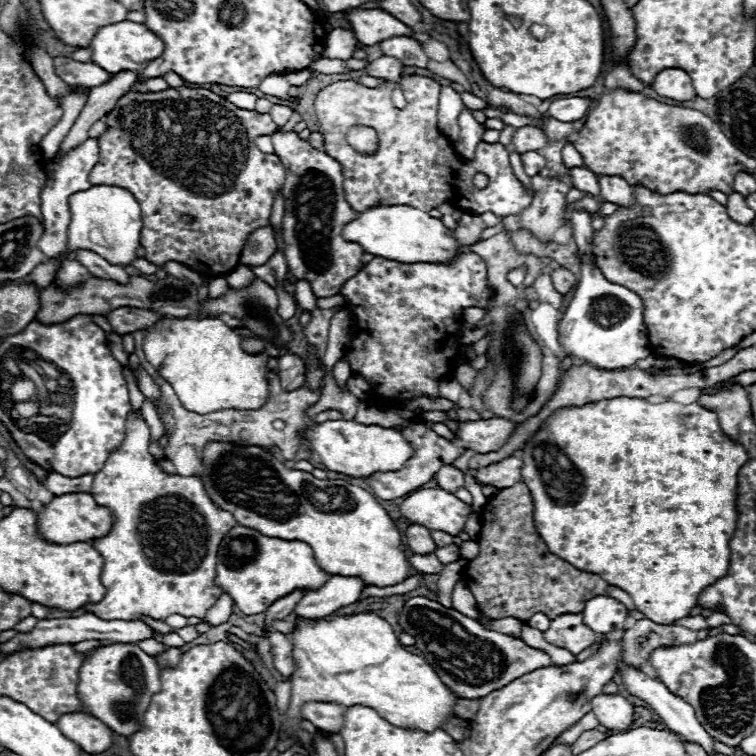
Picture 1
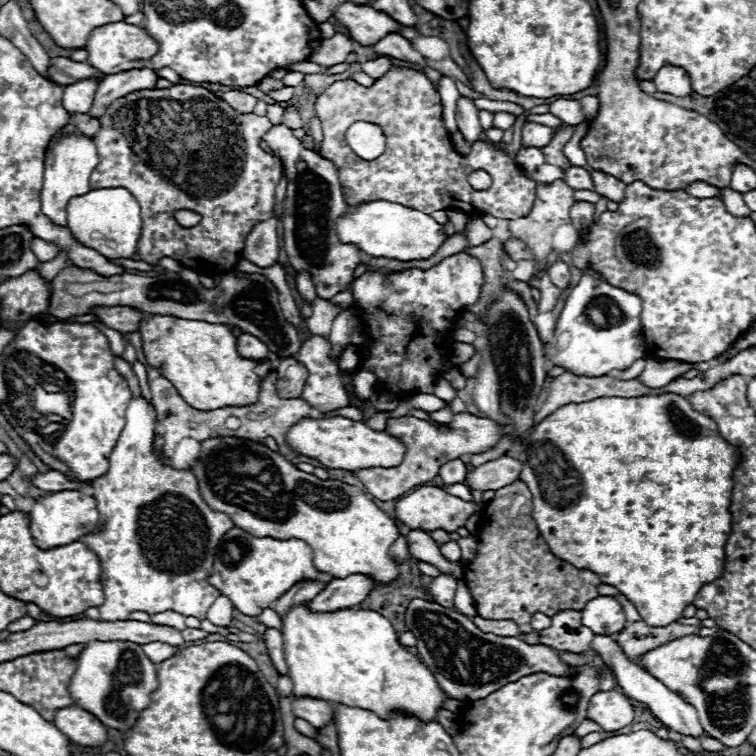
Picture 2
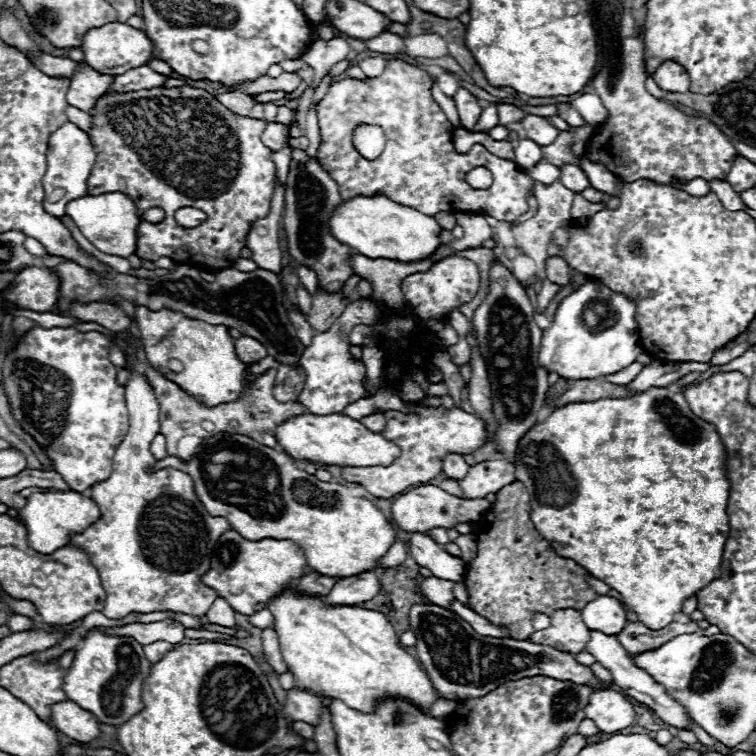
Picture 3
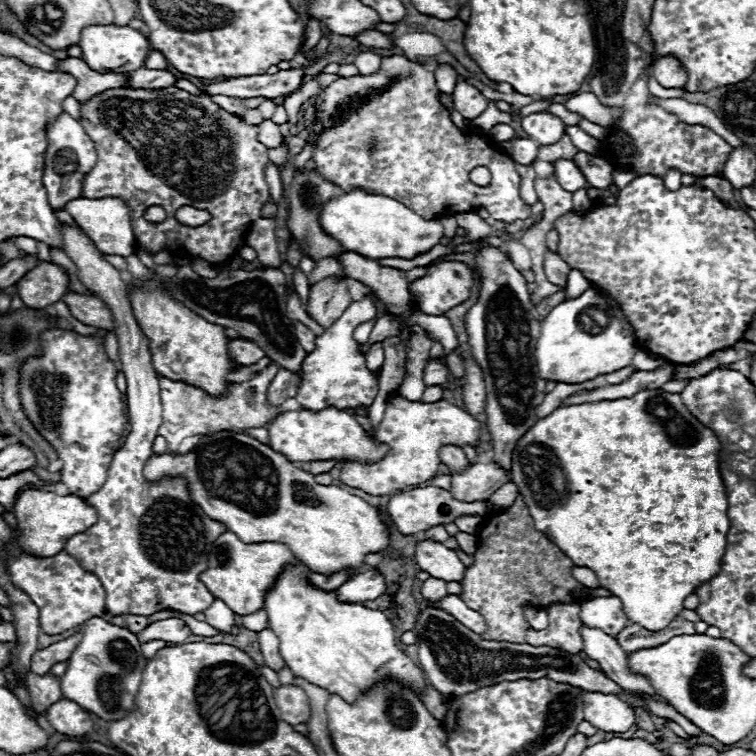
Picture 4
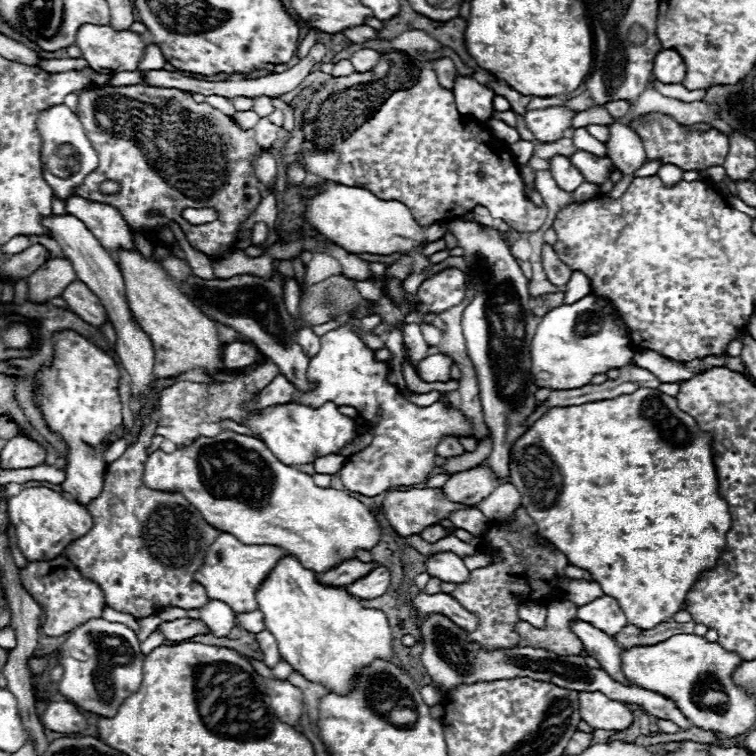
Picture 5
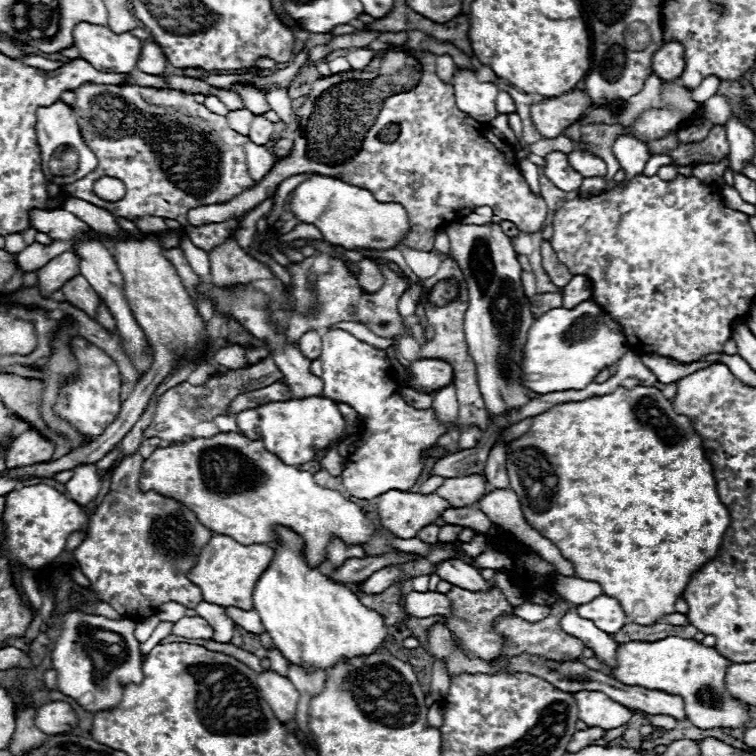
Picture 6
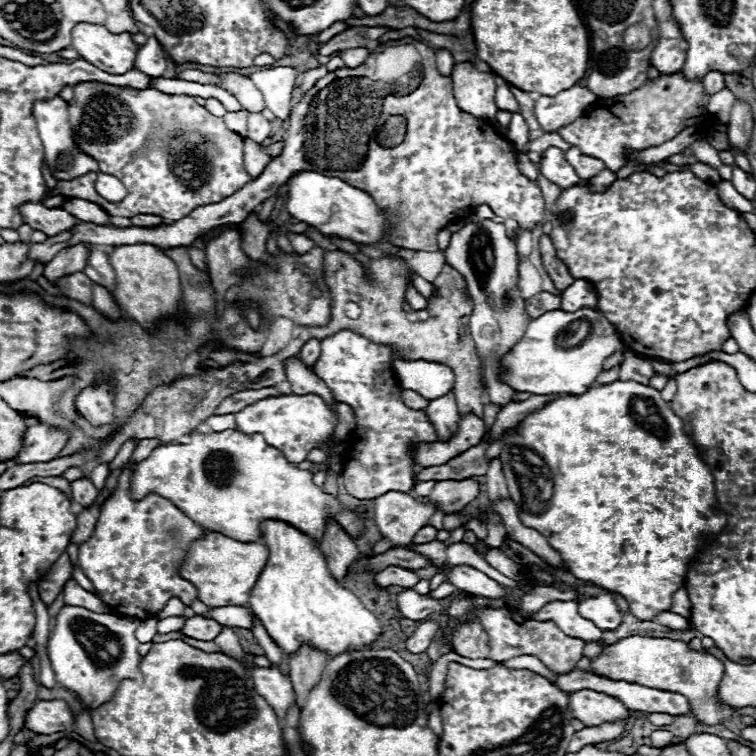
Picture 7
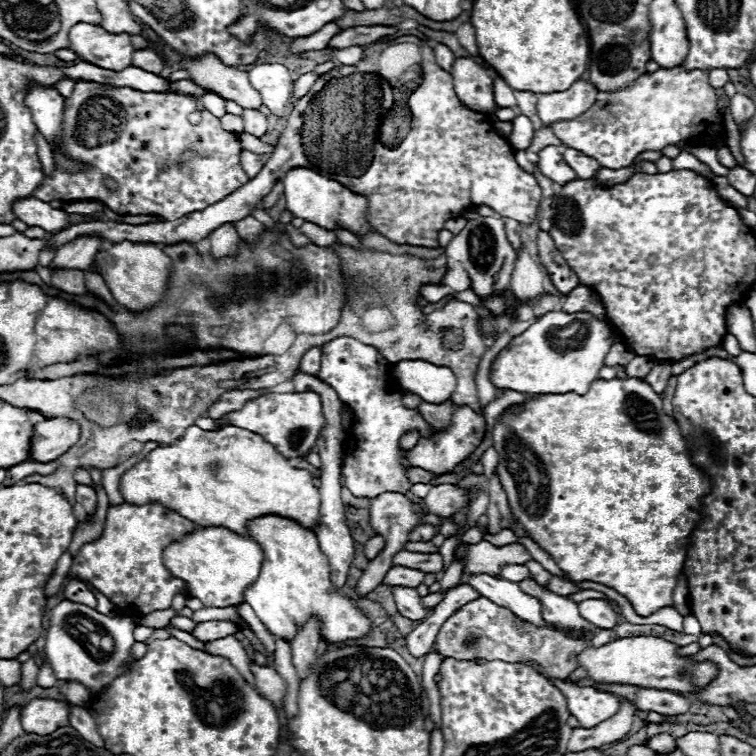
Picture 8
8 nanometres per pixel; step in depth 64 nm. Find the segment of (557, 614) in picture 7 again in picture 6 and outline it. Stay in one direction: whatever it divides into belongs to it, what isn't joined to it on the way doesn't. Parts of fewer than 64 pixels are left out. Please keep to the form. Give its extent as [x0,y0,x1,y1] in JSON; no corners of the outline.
[514,602,618,668]

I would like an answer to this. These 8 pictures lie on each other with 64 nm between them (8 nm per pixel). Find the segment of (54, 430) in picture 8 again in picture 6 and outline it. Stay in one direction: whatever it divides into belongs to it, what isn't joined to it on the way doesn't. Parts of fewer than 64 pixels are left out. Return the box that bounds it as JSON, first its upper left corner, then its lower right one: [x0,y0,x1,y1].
[4,430,54,468]

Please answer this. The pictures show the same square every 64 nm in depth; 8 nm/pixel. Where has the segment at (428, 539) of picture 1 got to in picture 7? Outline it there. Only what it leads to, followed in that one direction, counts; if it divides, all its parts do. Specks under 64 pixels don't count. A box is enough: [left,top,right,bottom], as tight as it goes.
[444,564,506,598]

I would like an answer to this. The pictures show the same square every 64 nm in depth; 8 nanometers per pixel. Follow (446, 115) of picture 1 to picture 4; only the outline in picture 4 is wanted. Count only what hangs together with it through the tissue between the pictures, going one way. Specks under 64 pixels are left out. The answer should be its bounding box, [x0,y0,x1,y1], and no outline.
[434,64,462,94]

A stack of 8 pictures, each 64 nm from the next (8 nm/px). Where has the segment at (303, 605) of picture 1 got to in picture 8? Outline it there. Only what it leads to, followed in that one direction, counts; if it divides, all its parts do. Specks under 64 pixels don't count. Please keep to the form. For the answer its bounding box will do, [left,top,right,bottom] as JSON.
[382,566,424,588]

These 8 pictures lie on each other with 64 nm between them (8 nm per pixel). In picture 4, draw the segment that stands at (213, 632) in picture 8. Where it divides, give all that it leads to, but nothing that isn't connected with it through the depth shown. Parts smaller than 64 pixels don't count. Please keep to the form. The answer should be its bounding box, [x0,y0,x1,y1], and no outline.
[136,618,190,644]

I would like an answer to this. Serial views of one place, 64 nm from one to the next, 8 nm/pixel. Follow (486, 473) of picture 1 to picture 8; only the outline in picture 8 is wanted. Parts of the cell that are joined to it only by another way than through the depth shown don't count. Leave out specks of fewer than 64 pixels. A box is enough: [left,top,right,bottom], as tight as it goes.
[424,484,470,518]

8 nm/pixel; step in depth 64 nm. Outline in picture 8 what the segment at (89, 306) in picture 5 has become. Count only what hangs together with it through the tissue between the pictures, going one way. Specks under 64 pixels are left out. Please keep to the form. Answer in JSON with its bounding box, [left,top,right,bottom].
[52,270,88,296]

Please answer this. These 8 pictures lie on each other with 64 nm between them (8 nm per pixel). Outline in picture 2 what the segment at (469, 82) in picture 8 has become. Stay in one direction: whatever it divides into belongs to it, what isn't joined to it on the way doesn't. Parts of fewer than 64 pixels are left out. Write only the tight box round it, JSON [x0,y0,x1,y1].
[456,96,484,144]

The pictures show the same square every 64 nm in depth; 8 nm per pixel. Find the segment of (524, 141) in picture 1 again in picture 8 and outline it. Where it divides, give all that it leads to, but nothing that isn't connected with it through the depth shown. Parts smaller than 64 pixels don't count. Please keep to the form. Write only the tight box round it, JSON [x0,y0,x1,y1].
[536,80,598,126]

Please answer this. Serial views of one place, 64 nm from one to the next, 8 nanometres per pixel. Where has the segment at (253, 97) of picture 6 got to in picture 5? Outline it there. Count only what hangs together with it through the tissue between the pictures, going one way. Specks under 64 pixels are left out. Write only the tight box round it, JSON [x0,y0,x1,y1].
[254,96,276,118]

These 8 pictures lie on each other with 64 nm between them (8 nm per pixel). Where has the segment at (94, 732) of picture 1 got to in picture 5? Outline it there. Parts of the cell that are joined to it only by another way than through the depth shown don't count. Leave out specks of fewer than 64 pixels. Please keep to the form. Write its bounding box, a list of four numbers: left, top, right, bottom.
[42,700,88,734]

